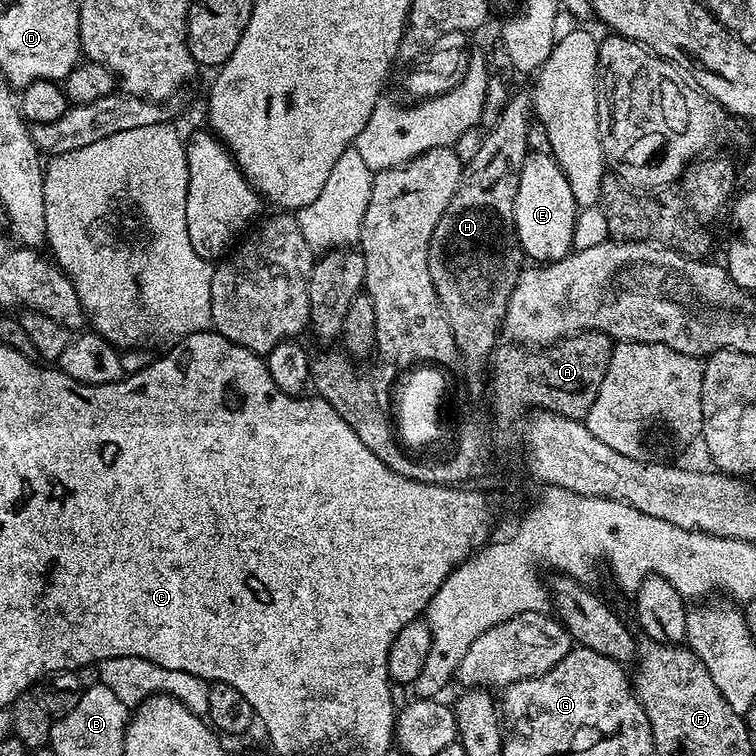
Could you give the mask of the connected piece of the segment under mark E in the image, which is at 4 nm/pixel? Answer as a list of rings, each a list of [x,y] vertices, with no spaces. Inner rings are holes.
[[[533,151],[522,162],[511,227],[514,240],[532,262],[560,260],[573,251],[578,207],[566,174],[551,154]],[[517,240],[517,241],[516,241]]]

